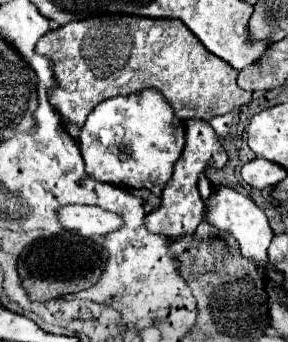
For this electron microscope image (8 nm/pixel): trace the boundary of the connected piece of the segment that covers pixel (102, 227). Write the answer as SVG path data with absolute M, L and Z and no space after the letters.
M64 206L58 212L62 226L84 238L106 236L124 226L122 216L102 210L98 206Z

